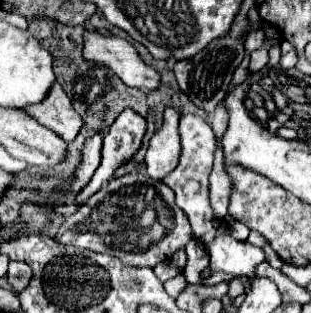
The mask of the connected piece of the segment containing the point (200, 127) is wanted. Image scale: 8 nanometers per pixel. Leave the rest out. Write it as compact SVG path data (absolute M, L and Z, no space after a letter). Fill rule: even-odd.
M182 115L178 133L180 133L180 143L182 143L180 161L178 161L178 167L174 171L170 171L170 175L166 175L162 181L172 187L172 191L176 193L176 205L182 211L186 211L192 231L194 231L194 237L204 243L204 247L210 255L210 265L208 265L210 275L214 275L216 271L224 271L228 275L246 275L252 279L254 267L266 259L266 253L260 247L250 245L248 241L236 241L230 235L228 223L224 219L218 219L210 205L208 179L210 179L210 173L214 167L214 153L218 147L216 135L214 135L210 123L200 119L198 115Z

